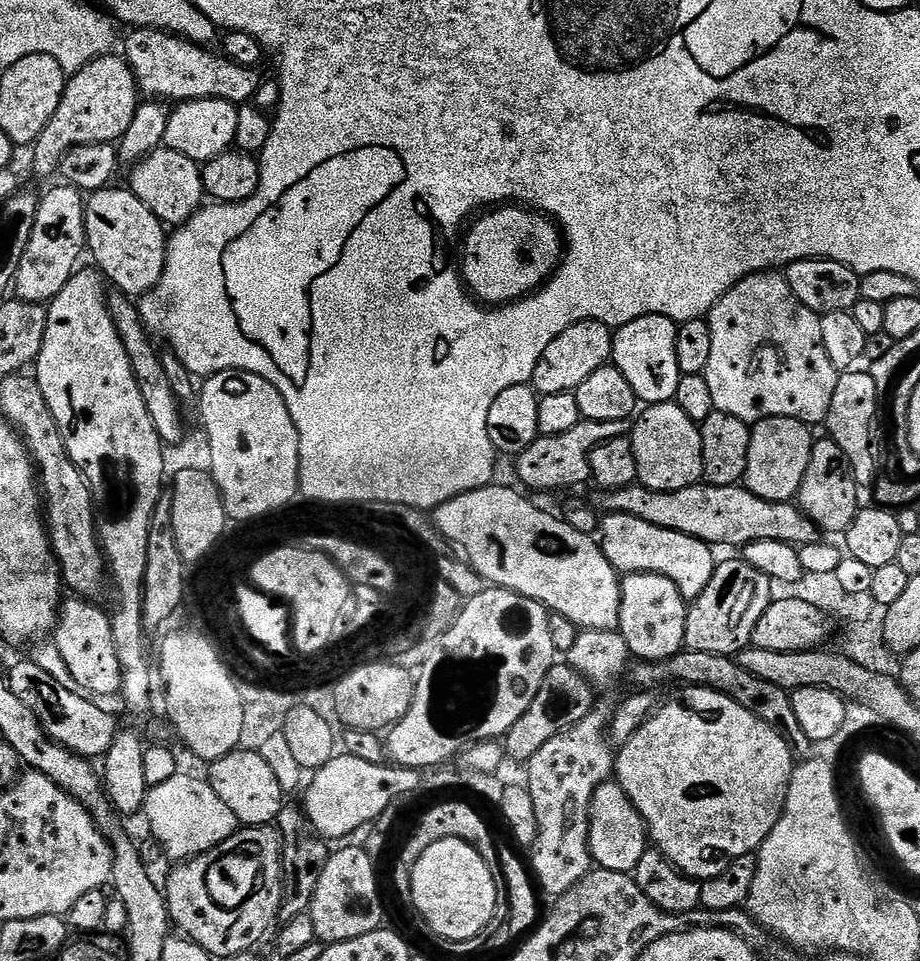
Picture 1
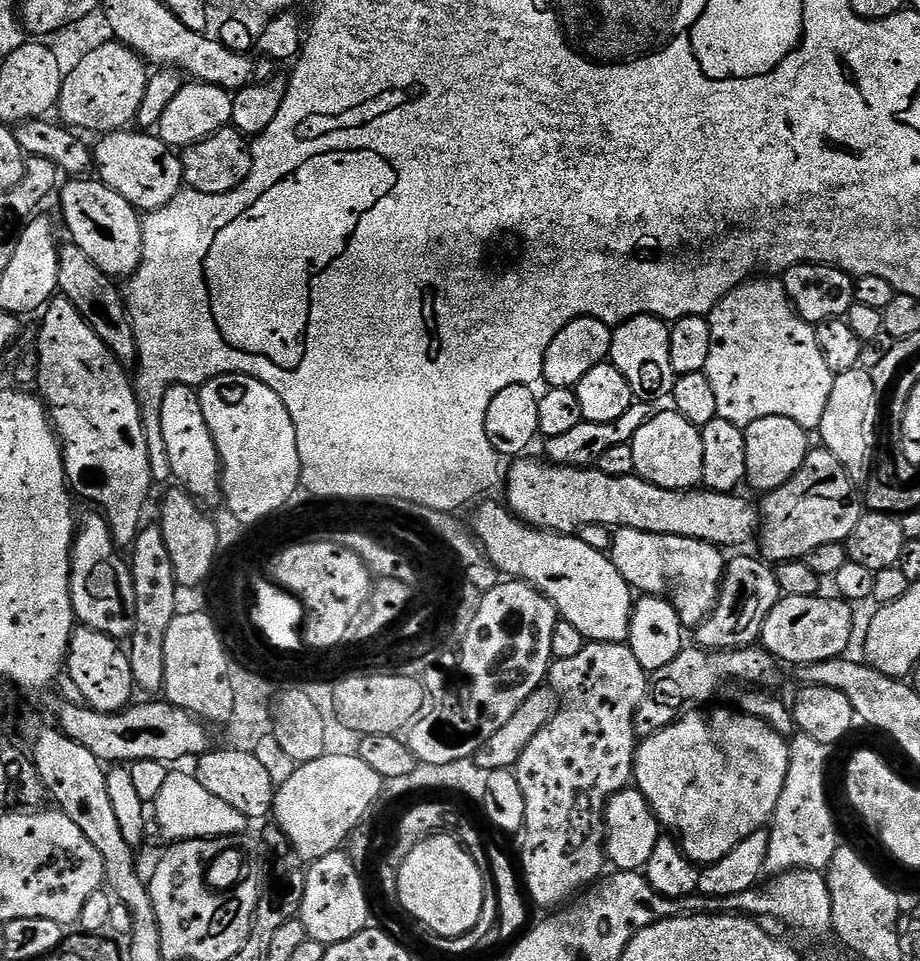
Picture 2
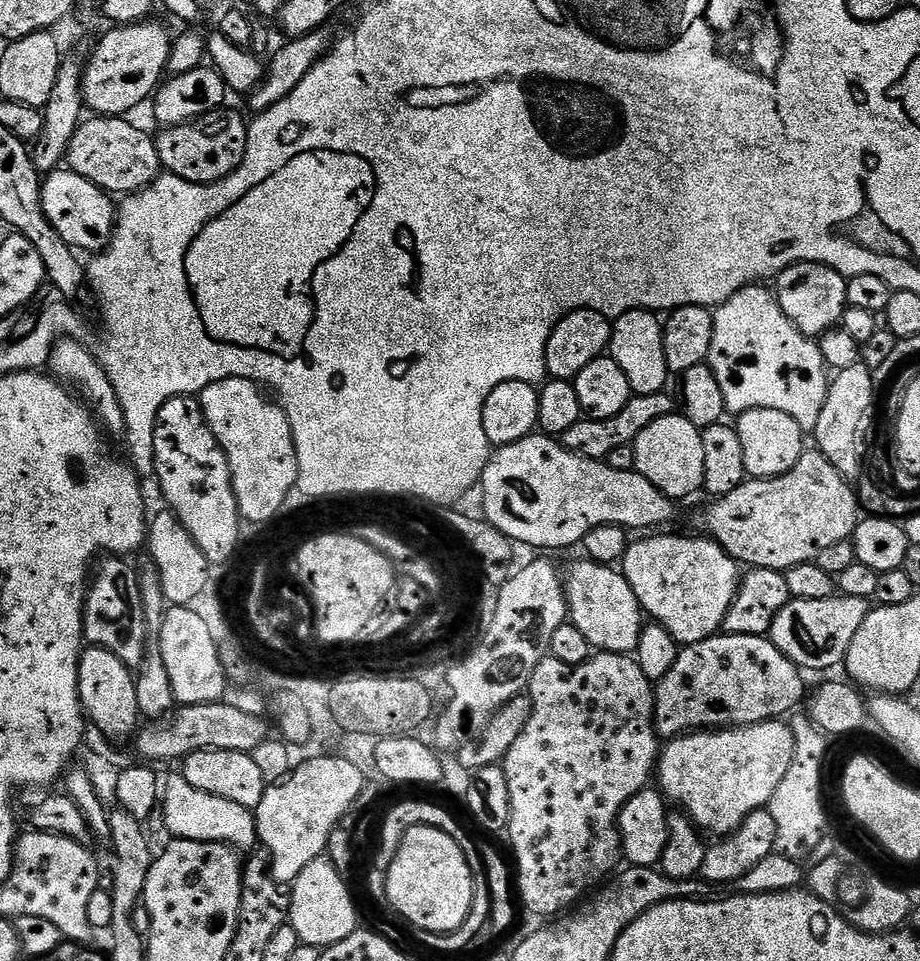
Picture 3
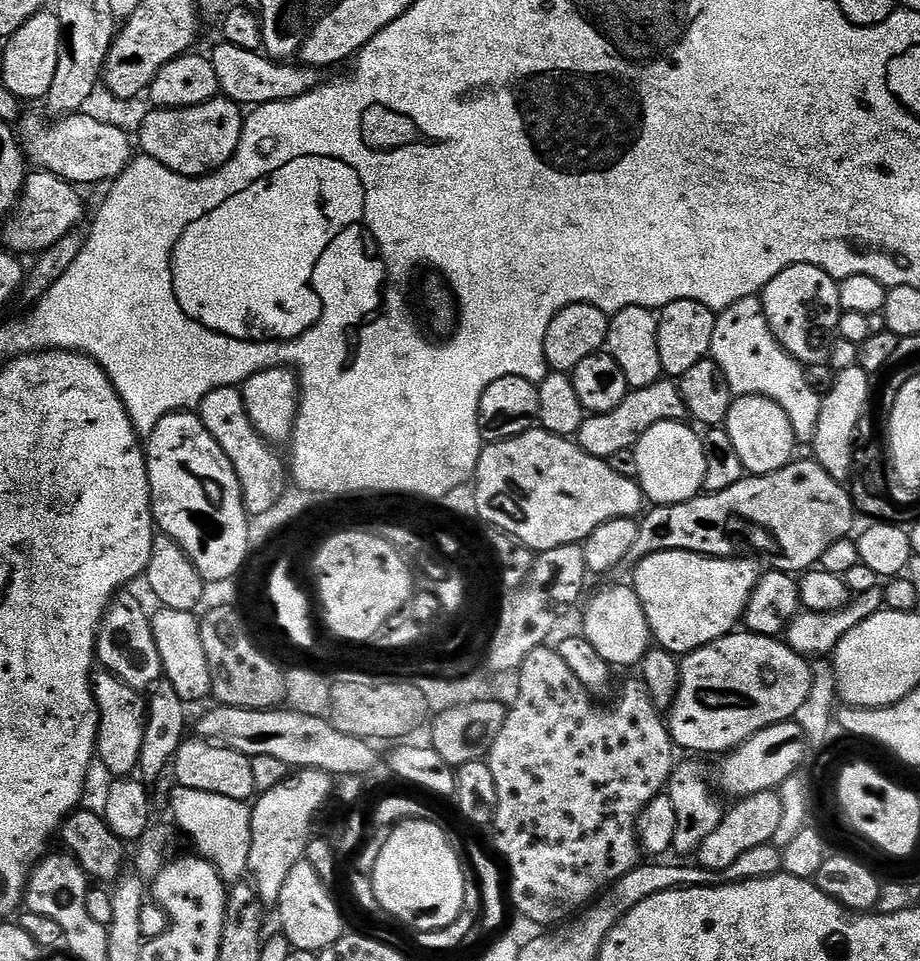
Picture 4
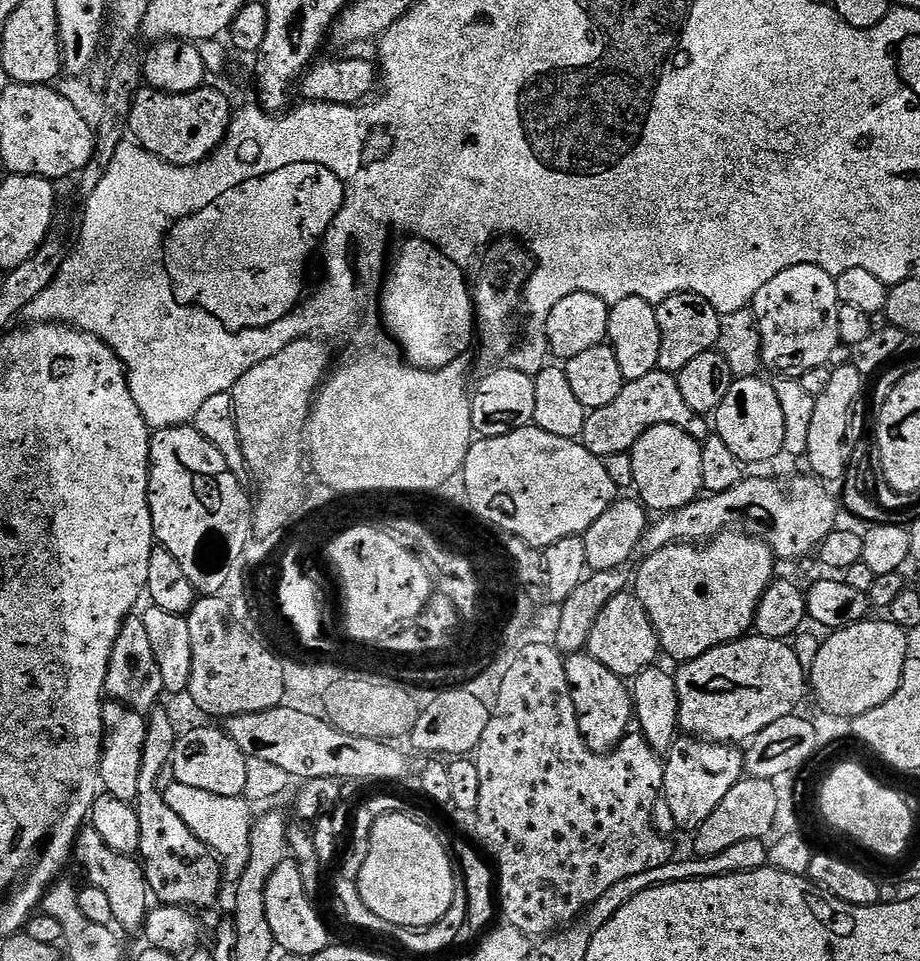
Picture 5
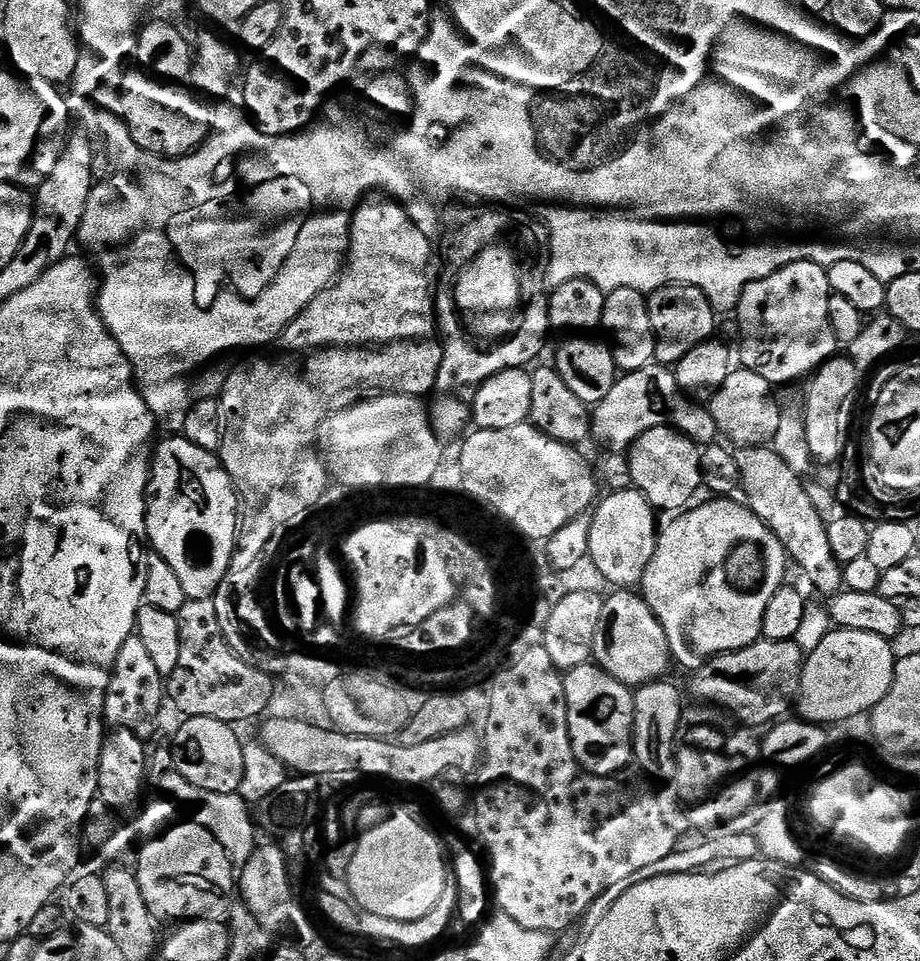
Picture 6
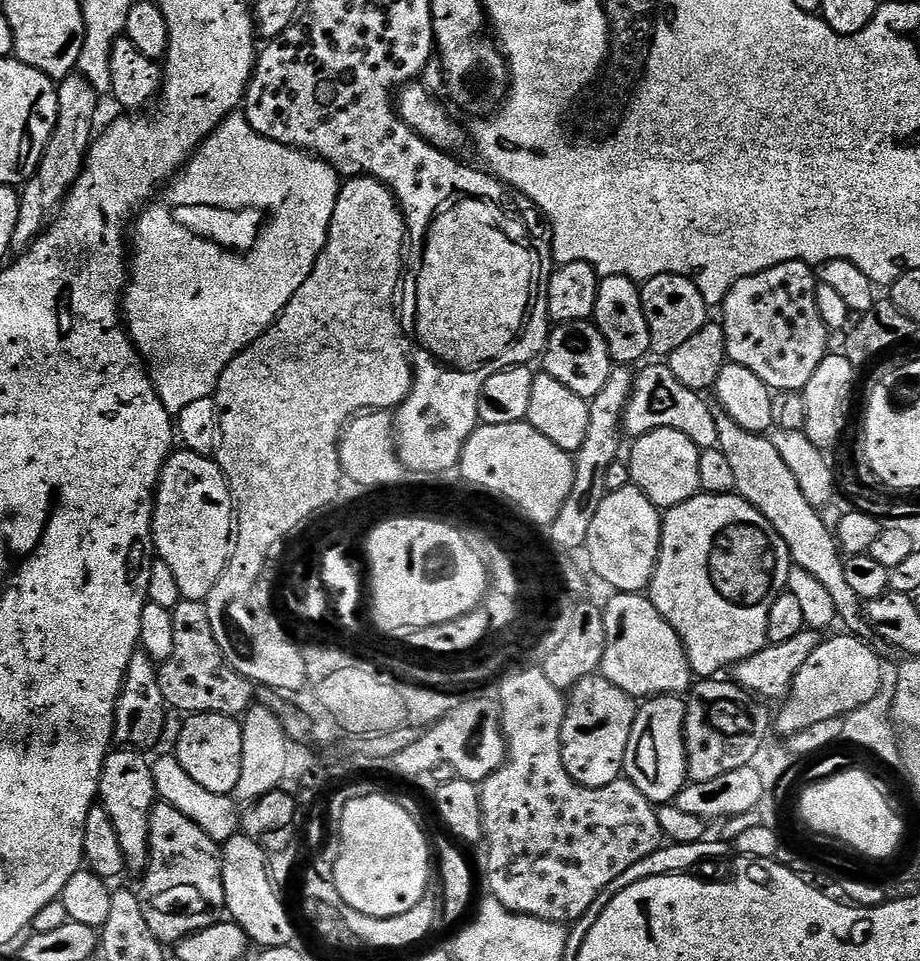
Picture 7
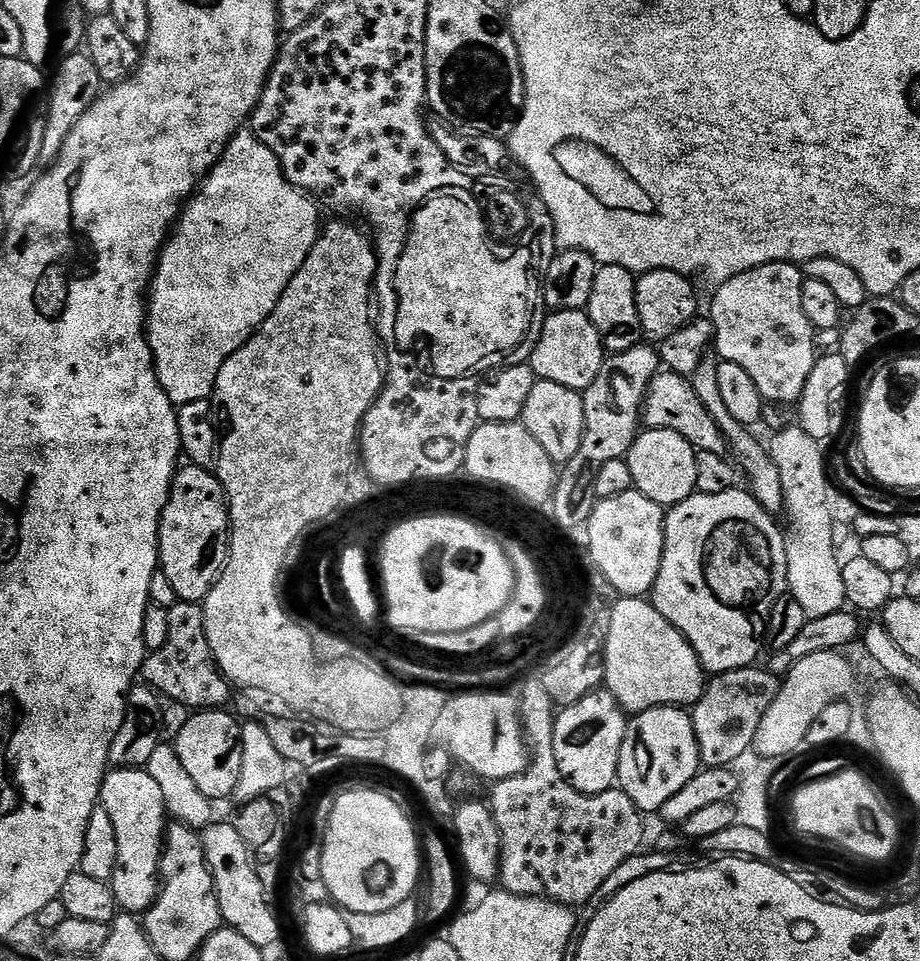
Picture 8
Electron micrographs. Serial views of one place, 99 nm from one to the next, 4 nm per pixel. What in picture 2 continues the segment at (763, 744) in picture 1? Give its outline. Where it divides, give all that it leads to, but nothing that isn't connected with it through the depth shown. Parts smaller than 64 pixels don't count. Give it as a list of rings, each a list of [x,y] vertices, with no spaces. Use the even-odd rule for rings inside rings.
[[[711,708],[685,711],[676,721],[670,726],[666,726],[658,734],[643,737],[636,749],[636,771],[634,773],[635,787],[639,788],[642,795],[646,798],[646,802],[650,802],[650,806],[654,810],[654,814],[659,818],[661,825],[665,829],[673,828],[680,835],[678,837],[680,847],[698,866],[707,866],[718,862],[718,858],[723,858],[725,854],[730,854],[730,850],[734,850],[734,846],[738,846],[738,842],[742,842],[742,838],[750,838],[750,834],[761,831],[771,821],[772,815],[776,812],[778,798],[782,794],[782,786],[786,782],[786,774],[788,773],[788,750],[790,744],[785,737],[777,734],[770,725],[762,723],[761,720],[753,716],[746,716],[739,710],[731,712],[728,708]]]

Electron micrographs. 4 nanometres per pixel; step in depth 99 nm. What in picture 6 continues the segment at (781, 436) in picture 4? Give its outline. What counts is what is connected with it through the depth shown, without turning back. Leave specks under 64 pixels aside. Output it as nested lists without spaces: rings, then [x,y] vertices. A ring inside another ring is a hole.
[[[743,366],[737,367],[726,378],[726,382],[722,382],[722,386],[712,395],[707,405],[708,413],[716,423],[717,433],[725,441],[733,440],[728,442],[736,446],[759,448],[771,445],[780,425],[782,411],[782,404],[776,401],[776,396],[772,392],[775,392],[774,385],[766,382],[762,374],[754,374]]]

